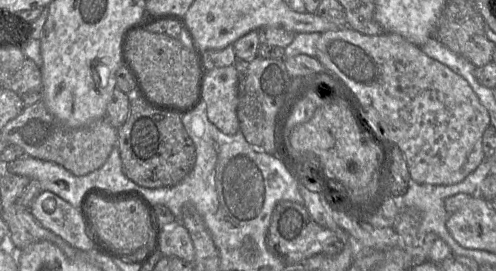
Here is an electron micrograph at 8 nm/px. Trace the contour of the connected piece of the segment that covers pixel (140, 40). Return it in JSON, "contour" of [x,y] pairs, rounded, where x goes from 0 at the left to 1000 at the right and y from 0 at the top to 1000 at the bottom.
{"contour":[[[274,111],[260,122],[252,207],[274,269],[288,339],[306,369],[357,391],[383,387],[397,354],[399,244],[391,199],[361,144]]]}

